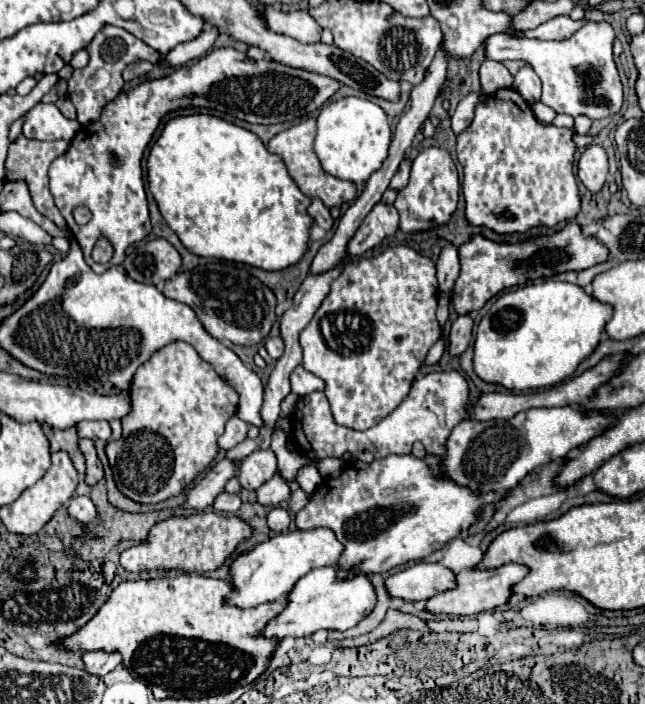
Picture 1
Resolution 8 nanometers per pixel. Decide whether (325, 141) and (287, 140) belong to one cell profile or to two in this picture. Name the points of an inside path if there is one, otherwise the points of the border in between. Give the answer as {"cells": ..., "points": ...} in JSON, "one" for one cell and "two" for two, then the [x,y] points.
{"cells":"two","points":[[317,120],[314,149],[324,171],[334,177],[352,181],[352,183],[359,186]]}

